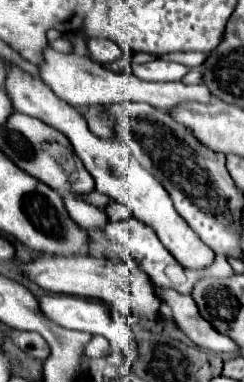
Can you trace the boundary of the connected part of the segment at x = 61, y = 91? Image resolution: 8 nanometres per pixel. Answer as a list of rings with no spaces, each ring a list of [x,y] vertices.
[[[52,48],[44,50],[44,64],[40,66],[40,78],[54,90],[54,94],[76,108],[84,106],[110,106],[116,102],[146,102],[158,110],[172,110],[184,102],[210,102],[212,94],[204,84],[182,82],[146,82],[126,72],[112,72],[88,58],[76,54],[62,54]]]

